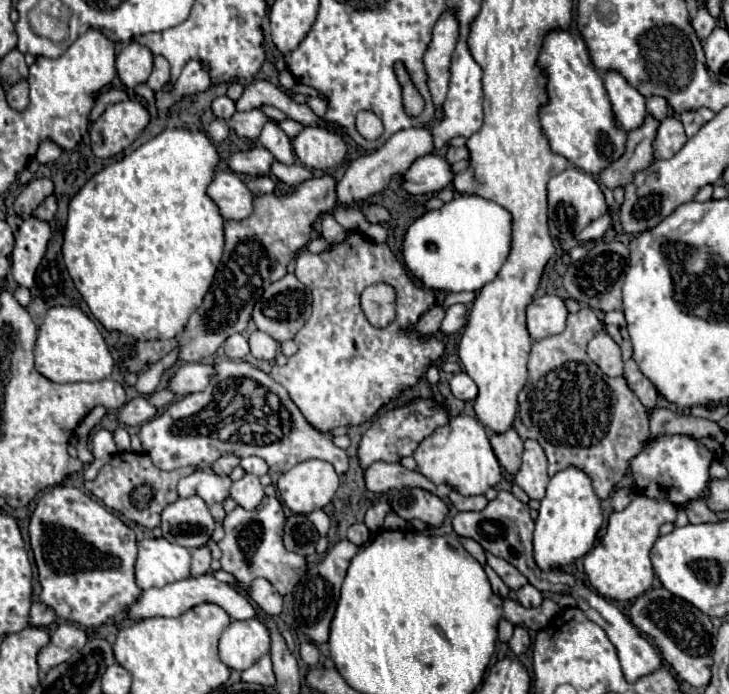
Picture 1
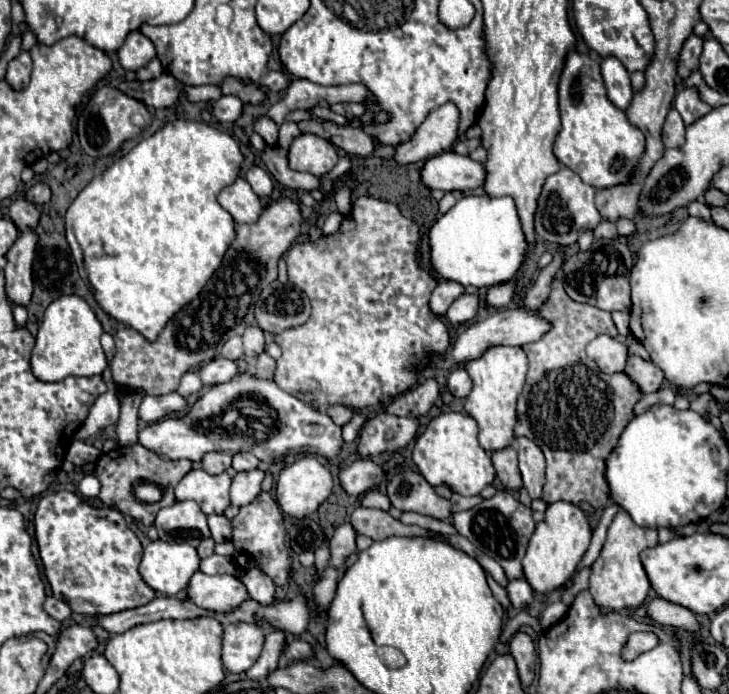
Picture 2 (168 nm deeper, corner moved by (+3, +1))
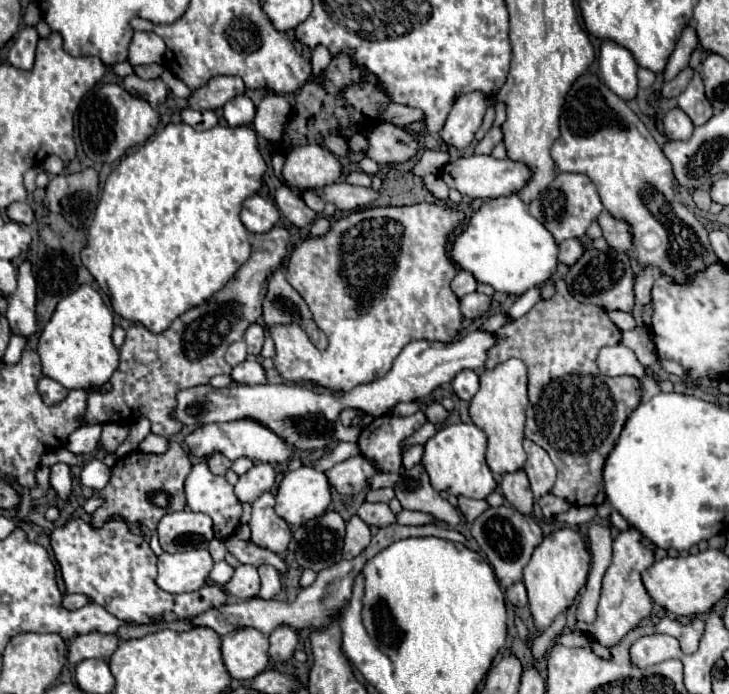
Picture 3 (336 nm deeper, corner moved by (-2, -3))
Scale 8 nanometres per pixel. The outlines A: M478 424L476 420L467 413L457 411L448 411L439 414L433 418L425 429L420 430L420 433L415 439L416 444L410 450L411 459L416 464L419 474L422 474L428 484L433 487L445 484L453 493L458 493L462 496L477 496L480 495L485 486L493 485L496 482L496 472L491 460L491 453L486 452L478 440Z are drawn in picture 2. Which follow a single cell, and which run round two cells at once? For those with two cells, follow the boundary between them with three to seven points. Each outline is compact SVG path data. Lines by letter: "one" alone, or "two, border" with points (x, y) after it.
A: one

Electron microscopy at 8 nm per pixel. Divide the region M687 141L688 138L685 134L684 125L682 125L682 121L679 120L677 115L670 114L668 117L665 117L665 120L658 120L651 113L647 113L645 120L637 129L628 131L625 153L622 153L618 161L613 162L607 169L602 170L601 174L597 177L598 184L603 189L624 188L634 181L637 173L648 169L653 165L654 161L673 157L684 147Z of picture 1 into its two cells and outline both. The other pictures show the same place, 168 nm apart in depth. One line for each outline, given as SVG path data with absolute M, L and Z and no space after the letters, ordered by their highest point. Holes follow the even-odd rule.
M647 113L645 120L637 129L628 131L625 153L622 153L618 161L602 170L597 177L598 184L603 189L624 188L634 181L637 173L653 165L653 162L656 161L654 141L659 124L660 120L651 113Z
M675 114L660 120L657 136L654 141L654 157L656 160L670 159L684 147L686 137L684 125Z

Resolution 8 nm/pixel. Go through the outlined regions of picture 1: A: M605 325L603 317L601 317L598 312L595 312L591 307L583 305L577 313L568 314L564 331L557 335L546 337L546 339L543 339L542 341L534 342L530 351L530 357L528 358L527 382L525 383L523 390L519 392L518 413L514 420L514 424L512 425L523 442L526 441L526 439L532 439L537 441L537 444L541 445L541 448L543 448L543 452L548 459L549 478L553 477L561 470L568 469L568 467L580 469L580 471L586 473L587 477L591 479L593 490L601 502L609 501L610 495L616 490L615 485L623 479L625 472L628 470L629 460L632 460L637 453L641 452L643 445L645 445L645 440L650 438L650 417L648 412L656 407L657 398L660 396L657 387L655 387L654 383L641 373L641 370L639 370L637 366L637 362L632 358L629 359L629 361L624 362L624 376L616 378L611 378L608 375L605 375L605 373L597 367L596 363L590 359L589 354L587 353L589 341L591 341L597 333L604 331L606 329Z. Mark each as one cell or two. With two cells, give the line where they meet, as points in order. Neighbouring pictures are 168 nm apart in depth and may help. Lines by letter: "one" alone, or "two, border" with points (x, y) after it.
A: two, border (624, 376), (626, 385), (647, 412)

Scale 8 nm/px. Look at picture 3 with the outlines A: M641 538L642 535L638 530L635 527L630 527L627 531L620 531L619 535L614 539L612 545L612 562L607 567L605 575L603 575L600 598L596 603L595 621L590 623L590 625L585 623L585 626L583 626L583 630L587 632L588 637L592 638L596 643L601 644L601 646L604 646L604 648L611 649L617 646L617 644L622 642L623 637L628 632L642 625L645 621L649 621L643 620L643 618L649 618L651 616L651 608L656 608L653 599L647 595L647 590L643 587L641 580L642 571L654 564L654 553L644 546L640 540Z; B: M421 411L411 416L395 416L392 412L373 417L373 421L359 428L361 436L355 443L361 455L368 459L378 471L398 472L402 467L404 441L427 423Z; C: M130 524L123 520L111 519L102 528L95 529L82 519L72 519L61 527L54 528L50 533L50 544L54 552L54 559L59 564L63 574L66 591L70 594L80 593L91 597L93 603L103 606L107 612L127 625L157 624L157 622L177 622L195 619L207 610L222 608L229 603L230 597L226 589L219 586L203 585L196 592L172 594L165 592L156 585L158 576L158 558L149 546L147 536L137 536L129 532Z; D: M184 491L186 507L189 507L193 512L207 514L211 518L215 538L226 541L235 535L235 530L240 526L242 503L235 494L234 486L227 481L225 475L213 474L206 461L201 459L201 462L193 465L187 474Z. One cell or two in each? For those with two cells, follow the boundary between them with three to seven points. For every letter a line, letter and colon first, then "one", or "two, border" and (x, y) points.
A: one
B: one
C: one
D: one

